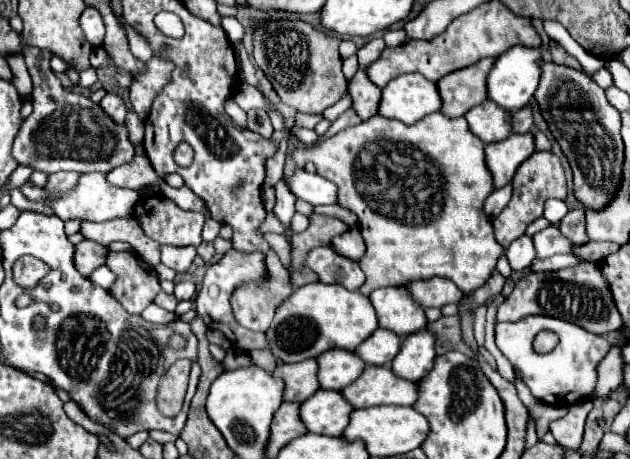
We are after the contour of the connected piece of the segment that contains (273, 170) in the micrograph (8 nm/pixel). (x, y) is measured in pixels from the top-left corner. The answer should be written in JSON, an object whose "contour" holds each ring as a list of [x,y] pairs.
{"contour":[[[285,138],[280,142],[274,157],[267,161],[265,185],[275,186],[282,178],[287,147],[287,139]]]}

